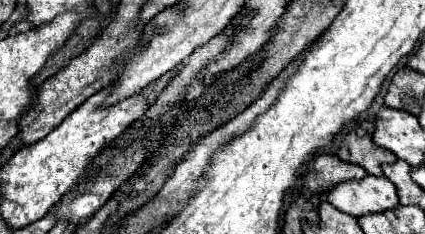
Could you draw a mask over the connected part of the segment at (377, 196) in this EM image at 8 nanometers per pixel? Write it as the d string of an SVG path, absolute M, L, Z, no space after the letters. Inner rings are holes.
M366 175L358 181L344 181L324 193L324 199L336 209L360 217L364 213L380 213L398 205L396 187L386 177Z

